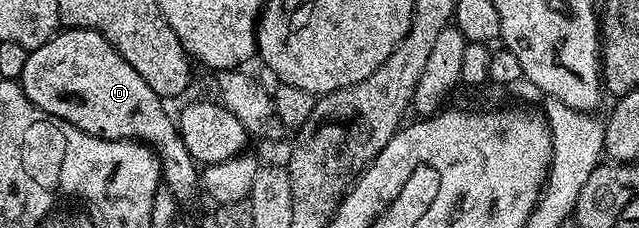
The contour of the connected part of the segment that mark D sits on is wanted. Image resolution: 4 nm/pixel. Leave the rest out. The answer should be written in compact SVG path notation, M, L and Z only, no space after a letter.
M61 29L52 39L48 39L39 49L29 52L27 65L23 65L20 77L21 88L27 97L39 109L104 139L135 139L147 147L152 147L161 162L161 177L164 186L175 193L178 204L185 202L199 191L199 164L187 153L187 145L183 145L183 137L177 131L174 116L165 112L166 104L160 95L127 65L127 61L111 44L98 33L84 29Z

